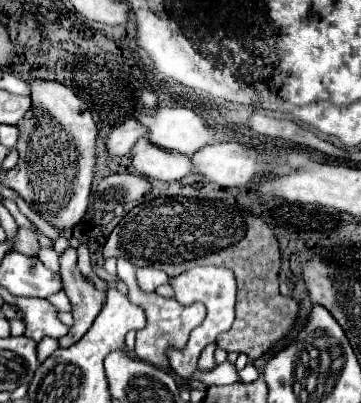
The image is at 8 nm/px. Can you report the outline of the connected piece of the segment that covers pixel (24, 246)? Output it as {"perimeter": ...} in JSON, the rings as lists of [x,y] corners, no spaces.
{"perimeter":[[[20,228],[18,230],[18,236],[16,236],[16,250],[20,254],[26,254],[26,256],[38,256],[38,250],[40,250],[40,244],[36,240],[36,236],[26,230],[26,228]]]}

